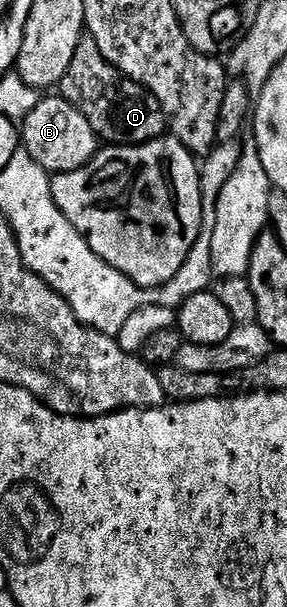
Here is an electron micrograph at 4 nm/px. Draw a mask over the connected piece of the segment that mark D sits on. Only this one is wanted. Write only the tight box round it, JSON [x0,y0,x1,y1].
[59,37,167,145]

